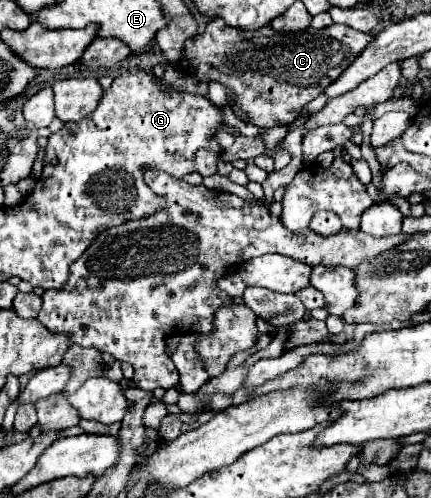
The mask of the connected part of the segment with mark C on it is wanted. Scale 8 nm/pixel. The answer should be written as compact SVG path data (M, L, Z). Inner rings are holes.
M216 17L208 23L206 31L188 39L184 43L184 55L180 59L180 69L194 75L198 81L218 81L226 87L226 93L232 95L228 105L232 109L240 109L246 113L246 123L272 129L276 125L290 125L302 111L306 103L318 97L326 85L330 85L338 75L358 57L362 47L370 43L372 35L362 31L354 31L346 25L330 25L324 29L306 27L294 33L274 31L270 25L264 25L256 31L244 31L238 27L230 27L222 17Z

